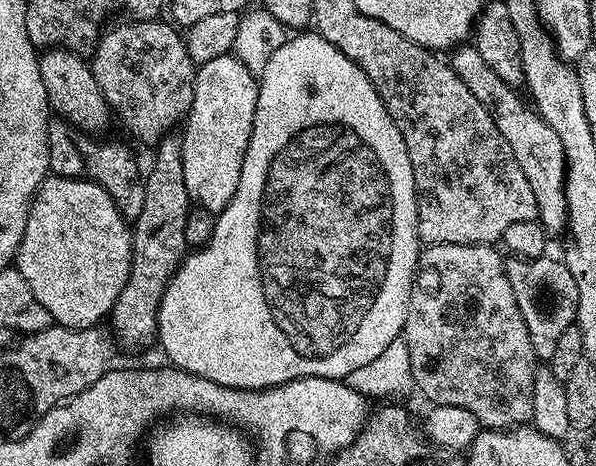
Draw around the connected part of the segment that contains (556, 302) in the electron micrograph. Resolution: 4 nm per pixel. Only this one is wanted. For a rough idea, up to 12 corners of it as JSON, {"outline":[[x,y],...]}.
{"outline":[[551,255],[511,259],[513,295],[536,346],[576,324],[579,292]]}

